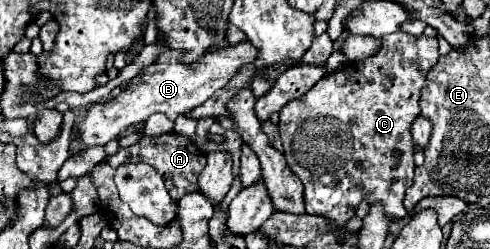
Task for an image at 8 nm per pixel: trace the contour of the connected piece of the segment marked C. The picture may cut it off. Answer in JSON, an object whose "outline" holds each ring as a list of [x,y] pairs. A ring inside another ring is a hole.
{"outline":[[[394,32],[394,34],[388,34],[384,40],[382,40],[382,48],[366,58],[366,60],[360,60],[360,62],[350,62],[350,66],[346,70],[338,70],[338,72],[330,72],[326,74],[322,80],[318,80],[302,98],[296,98],[292,102],[288,102],[282,110],[280,110],[280,122],[278,122],[278,130],[280,130],[280,136],[282,136],[282,144],[284,144],[284,156],[286,156],[286,162],[290,166],[290,170],[302,180],[304,184],[304,204],[306,204],[306,214],[314,214],[314,216],[322,216],[328,220],[328,224],[336,226],[336,228],[344,228],[348,224],[348,220],[356,214],[362,198],[368,200],[368,204],[382,204],[384,206],[384,216],[388,216],[390,220],[402,220],[404,216],[408,216],[402,200],[404,200],[404,194],[406,194],[406,188],[412,186],[412,178],[414,178],[414,142],[412,142],[412,134],[410,134],[410,126],[414,122],[416,116],[420,116],[420,90],[424,86],[424,80],[426,80],[426,74],[428,70],[438,62],[440,54],[438,54],[438,38],[426,38],[424,34],[422,36],[412,36],[412,34],[406,34],[406,32]]]}

